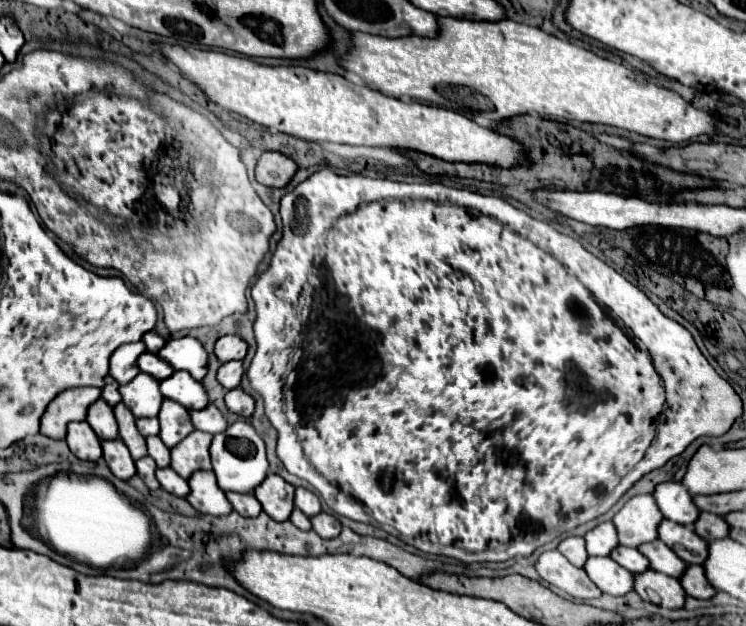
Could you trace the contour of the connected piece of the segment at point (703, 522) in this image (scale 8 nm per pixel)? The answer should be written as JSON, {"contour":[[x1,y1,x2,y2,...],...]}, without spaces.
{"contour":[[701,511,697,521,693,523,695,527,695,533,707,541,713,541,713,539,723,539,727,537,729,533,729,525,723,521,723,517,719,515,713,515,713,513,707,513,707,511]]}

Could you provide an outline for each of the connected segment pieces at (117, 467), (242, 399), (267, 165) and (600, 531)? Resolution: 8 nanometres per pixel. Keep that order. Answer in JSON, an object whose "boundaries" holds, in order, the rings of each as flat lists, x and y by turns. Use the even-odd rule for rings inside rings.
{"boundaries":[[[121,439,103,441,101,447,103,447,103,459,107,461,107,465,115,477,127,481,135,475,135,463,129,455,129,449,125,447,125,443]],[[235,387,231,391,227,391,225,395,225,405,231,413,237,413,241,417,251,417,253,409,255,409,255,401,251,395,247,395,241,387]],[[263,153,255,165,255,179,267,187,285,187,295,175,297,165,283,153]],[[611,521,597,525,595,529,585,533,587,553,589,555,609,555,613,547,617,547,617,531]]]}

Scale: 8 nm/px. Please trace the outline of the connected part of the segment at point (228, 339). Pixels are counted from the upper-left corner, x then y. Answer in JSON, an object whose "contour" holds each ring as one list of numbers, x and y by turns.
{"contour":[[223,335,217,339,213,351,221,363,227,363,233,359,243,359,247,353,247,343,237,335]]}

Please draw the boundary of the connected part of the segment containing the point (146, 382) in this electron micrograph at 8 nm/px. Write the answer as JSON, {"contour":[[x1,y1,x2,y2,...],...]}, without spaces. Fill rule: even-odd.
{"contour":[[139,373,133,381,119,387,123,403,135,417,157,417,163,395,159,391,159,381,147,373]]}

